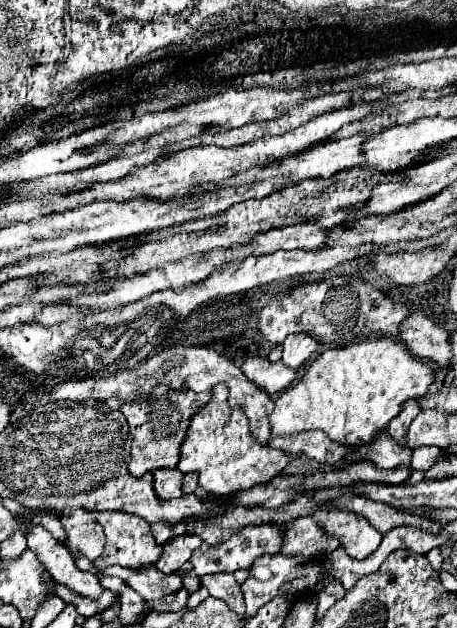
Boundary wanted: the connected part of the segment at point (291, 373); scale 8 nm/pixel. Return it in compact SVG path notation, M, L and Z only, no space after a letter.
M241 356L239 368L249 380L253 380L255 386L265 390L267 394L275 394L287 388L297 378L297 370L287 368L283 362L273 364L267 358L259 356Z

